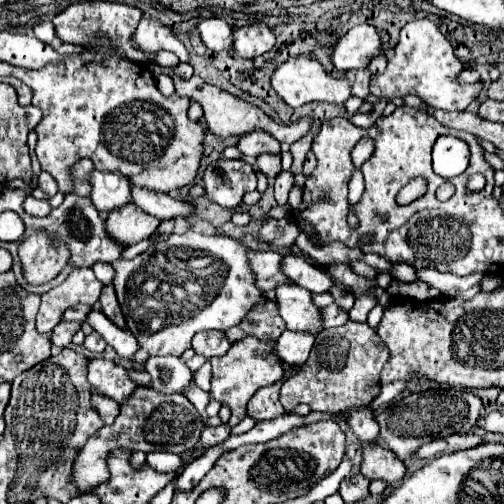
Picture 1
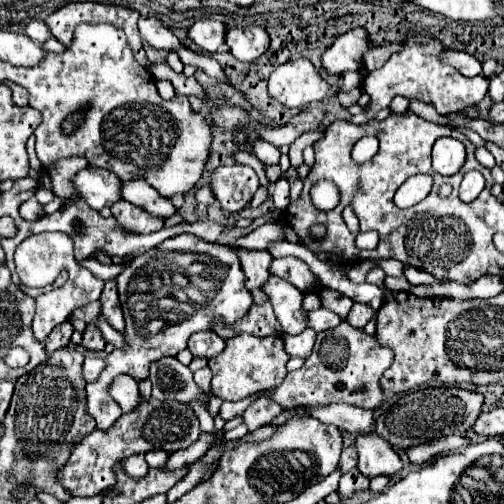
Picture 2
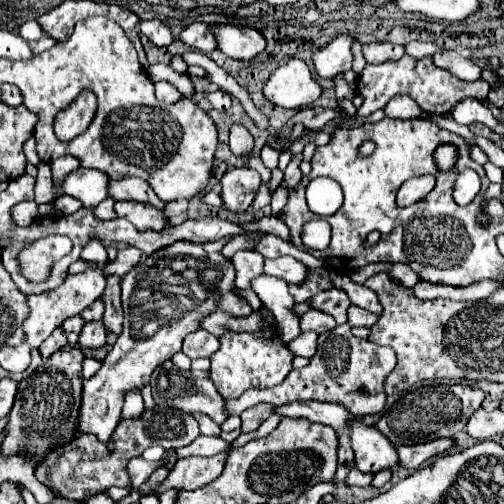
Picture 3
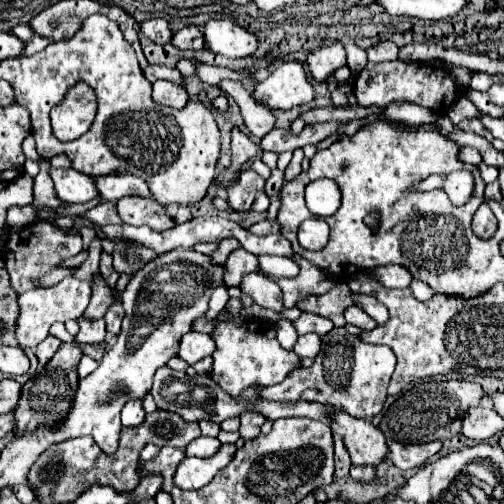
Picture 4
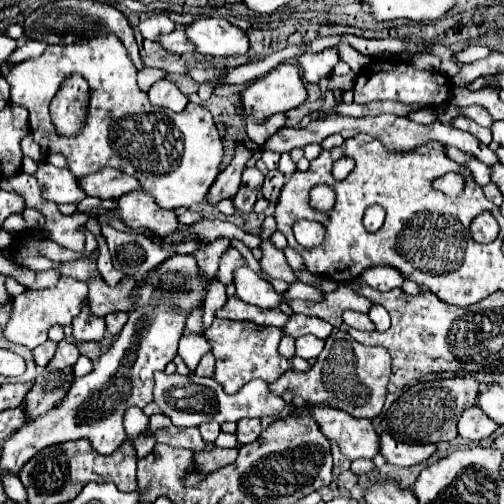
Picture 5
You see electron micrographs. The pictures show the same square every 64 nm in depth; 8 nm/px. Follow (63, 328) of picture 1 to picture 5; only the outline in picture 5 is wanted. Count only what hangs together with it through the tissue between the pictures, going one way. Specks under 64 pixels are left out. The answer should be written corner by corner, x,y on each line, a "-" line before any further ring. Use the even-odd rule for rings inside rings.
48,340
48,342
40,344
40,346
32,352
32,354
34,354
34,362
36,362
36,366
46,366
46,364
52,360
54,352
56,352
56,342

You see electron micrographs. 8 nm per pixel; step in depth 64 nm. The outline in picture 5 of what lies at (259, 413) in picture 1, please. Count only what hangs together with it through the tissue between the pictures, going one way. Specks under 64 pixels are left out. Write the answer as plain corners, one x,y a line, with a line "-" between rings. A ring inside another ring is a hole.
248,418
248,420
240,420
238,422
238,430
236,430
236,438
238,438
238,446
244,446
252,440
256,440
260,436
262,428
260,428
260,420
258,418

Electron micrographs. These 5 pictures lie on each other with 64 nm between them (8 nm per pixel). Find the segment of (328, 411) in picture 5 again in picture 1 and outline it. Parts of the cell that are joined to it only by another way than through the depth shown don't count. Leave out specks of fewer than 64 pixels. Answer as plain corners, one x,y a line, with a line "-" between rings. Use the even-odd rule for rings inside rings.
362,442
362,464
360,472
368,480
386,480
388,484
394,484
404,478
404,464
402,460
384,444
364,444

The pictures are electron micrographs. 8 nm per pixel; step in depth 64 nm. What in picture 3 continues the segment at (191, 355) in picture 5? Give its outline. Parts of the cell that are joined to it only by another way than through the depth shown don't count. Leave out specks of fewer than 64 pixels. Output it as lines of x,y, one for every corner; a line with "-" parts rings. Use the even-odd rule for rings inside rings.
196,330
192,334
188,334
184,338
184,344
182,344
182,352
194,360
194,358
208,358
212,356
216,350
220,348
220,342
216,336
212,336
210,332
204,332
204,330

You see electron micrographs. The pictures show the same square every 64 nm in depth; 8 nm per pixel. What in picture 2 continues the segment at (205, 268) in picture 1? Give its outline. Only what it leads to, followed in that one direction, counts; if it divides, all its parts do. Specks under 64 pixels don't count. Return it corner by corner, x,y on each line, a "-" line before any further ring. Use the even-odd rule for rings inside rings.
192,234
174,236
152,252
136,256
116,282
126,320
126,344
124,348
112,350
98,380
86,384
86,412
94,418
96,428
104,432
122,416
118,402
108,394
116,376
128,374
134,380
148,378
150,364
184,350
192,332
210,330
216,316
232,324
244,318
252,306
252,296
244,288
244,272
236,250
204,242

